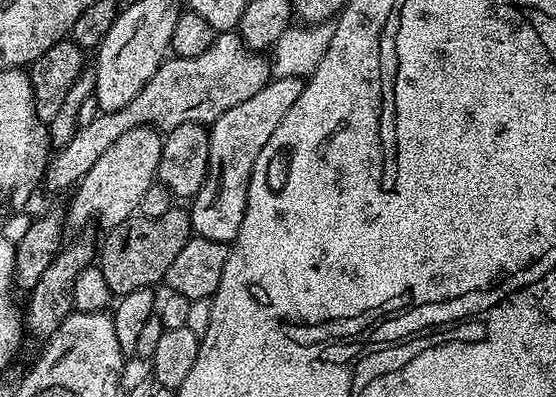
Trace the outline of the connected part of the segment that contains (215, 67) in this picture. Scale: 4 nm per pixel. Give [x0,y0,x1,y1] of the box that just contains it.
[46,31,270,191]

